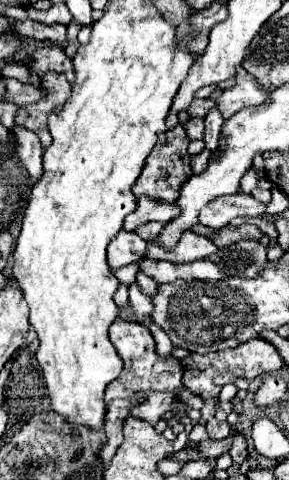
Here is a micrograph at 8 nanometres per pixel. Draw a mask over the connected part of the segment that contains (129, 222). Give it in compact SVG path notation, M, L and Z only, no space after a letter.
M144 197L144 201L138 201L138 207L134 213L130 213L124 219L124 229L134 231L138 225L148 223L148 221L160 221L168 223L172 217L176 217L176 205L164 205L162 201L152 201Z

